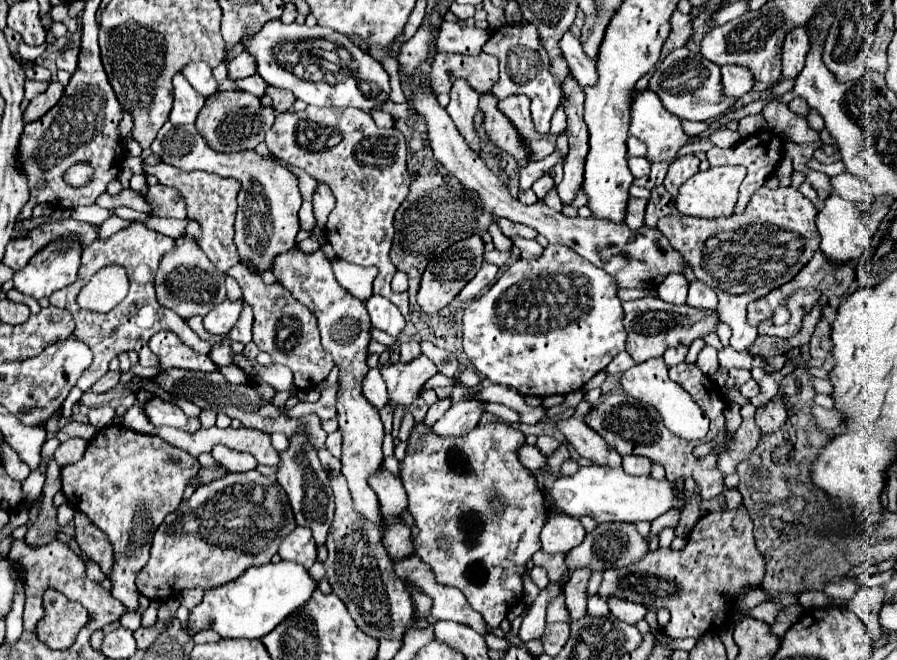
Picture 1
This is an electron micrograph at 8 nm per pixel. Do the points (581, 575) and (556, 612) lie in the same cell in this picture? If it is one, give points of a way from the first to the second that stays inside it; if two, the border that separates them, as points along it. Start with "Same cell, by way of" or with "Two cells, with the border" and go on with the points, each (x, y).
Two cells, with the border (562, 587), (564, 589), (563, 592), (564, 598), (566, 598), (566, 610), (568, 610), (568, 616), (570, 616), (570, 623)

